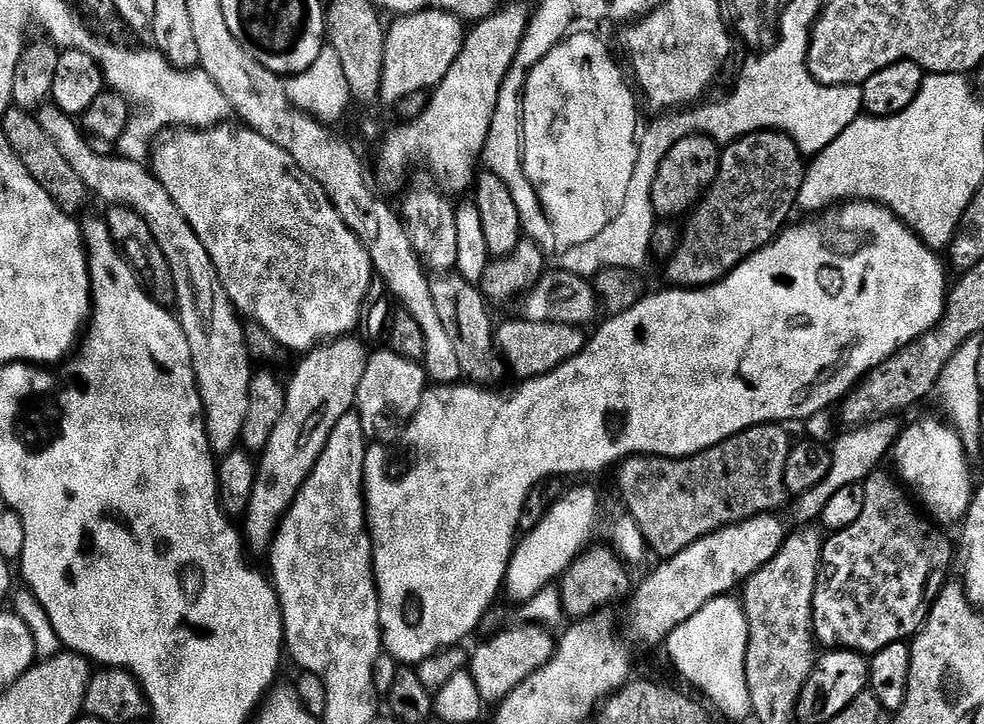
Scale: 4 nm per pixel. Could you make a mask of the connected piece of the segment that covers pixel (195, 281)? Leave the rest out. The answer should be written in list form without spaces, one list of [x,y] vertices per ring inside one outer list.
[[[54,103],[41,104],[35,117],[93,197],[105,200],[108,206],[126,206],[134,210],[134,214],[138,214],[142,222],[150,226],[150,234],[154,234],[154,242],[158,242],[158,250],[162,250],[170,266],[174,315],[186,334],[186,342],[190,342],[190,358],[204,407],[208,441],[217,457],[233,451],[240,444],[242,425],[250,403],[254,360],[248,350],[245,325],[240,325],[242,317],[230,302],[222,286],[222,278],[218,278],[218,270],[214,270],[214,262],[206,246],[202,246],[202,238],[194,234],[194,226],[186,222],[186,214],[182,214],[182,210],[178,210],[178,202],[166,194],[166,186],[162,186],[151,167],[125,160],[119,154],[94,154],[81,125],[58,110]]]

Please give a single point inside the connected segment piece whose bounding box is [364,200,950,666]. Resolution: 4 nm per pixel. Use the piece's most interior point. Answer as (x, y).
(794, 328)

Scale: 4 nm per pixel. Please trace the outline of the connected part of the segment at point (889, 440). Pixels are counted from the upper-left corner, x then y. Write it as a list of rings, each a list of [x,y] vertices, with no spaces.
[[[873,418],[863,426],[852,426],[836,440],[836,445],[831,445],[830,451],[832,461],[830,462],[830,472],[814,490],[806,490],[795,497],[796,505],[792,508],[792,516],[797,520],[797,525],[808,526],[813,522],[819,521],[822,510],[826,510],[826,502],[830,502],[830,497],[838,490],[843,490],[845,486],[854,486],[863,484],[873,472],[881,467],[884,455],[889,455],[893,449],[898,435],[902,430],[902,424],[899,424],[896,418]]]

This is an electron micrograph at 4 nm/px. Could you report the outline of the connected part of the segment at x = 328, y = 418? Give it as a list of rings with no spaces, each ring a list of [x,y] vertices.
[[[349,334],[339,336],[337,340],[326,340],[317,344],[310,352],[299,357],[300,365],[292,372],[292,381],[286,384],[286,406],[282,410],[282,418],[278,418],[278,426],[274,426],[274,434],[263,452],[259,453],[256,466],[254,494],[250,494],[250,506],[242,517],[242,539],[247,551],[267,553],[272,547],[272,539],[280,529],[280,521],[288,513],[288,508],[306,482],[306,478],[314,470],[334,426],[356,406],[358,386],[362,382],[362,374],[366,374],[366,362],[370,355],[363,339]]]

